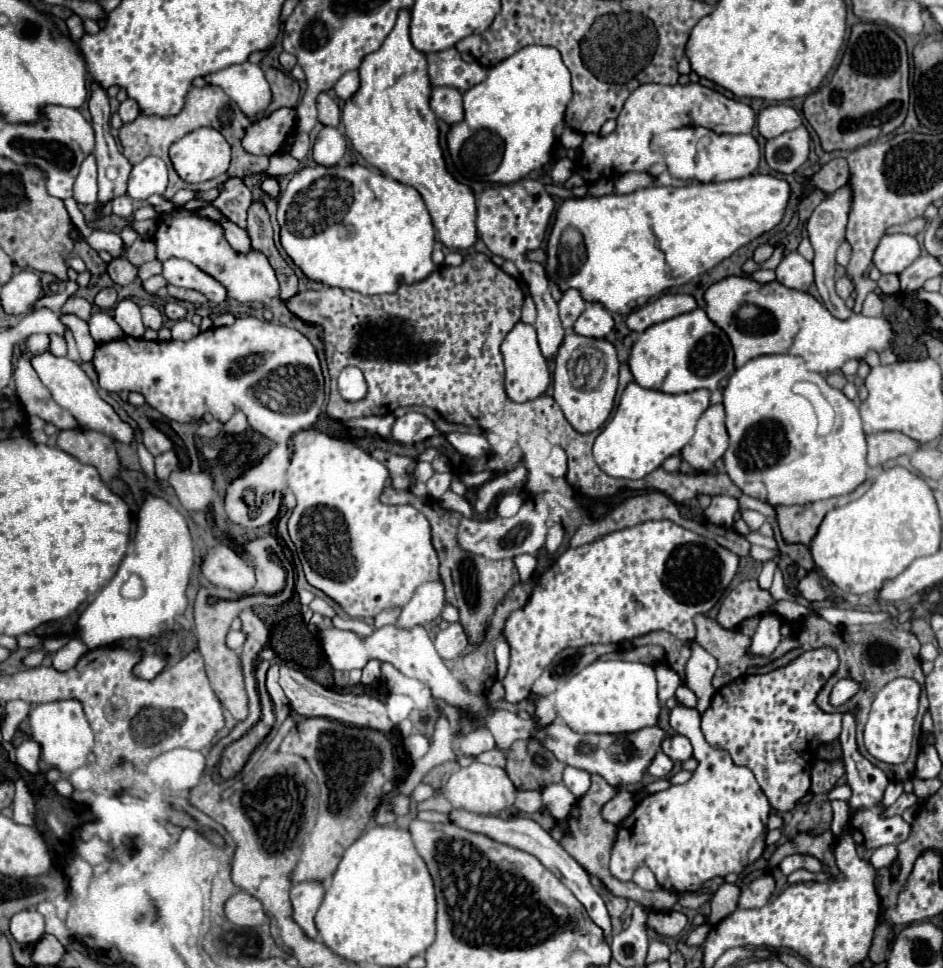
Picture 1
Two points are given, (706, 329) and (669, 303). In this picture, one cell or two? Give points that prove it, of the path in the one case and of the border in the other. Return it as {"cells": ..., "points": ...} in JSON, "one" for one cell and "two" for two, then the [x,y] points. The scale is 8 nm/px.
{"cells":"two","points":[[653,326],[654,324],[670,320],[674,316],[692,312],[692,310],[696,310],[699,307]]}

